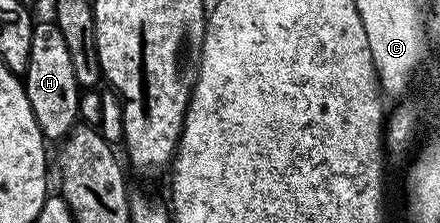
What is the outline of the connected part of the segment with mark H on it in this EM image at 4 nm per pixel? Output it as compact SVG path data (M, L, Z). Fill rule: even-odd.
M38 21L34 25L31 32L31 60L23 81L41 135L50 143L60 143L78 125L82 91L75 80L75 68L71 68L71 52L67 52L67 43L63 41L63 32L59 32L56 21Z

